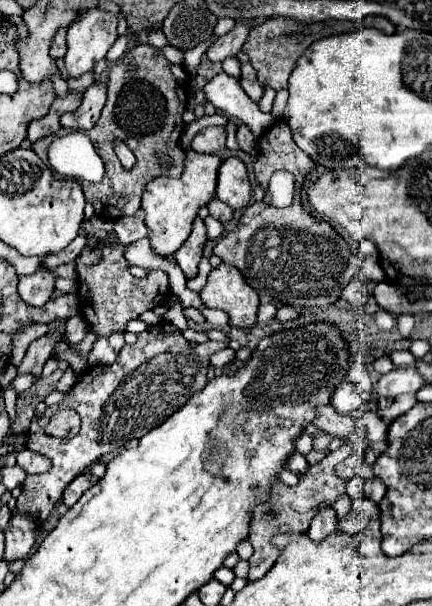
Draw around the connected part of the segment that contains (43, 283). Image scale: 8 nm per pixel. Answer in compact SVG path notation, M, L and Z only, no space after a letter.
M65 263L55 269L49 269L45 265L39 265L39 269L33 275L21 275L19 277L19 295L29 305L45 305L55 291L55 281L59 277L77 279L75 263Z

